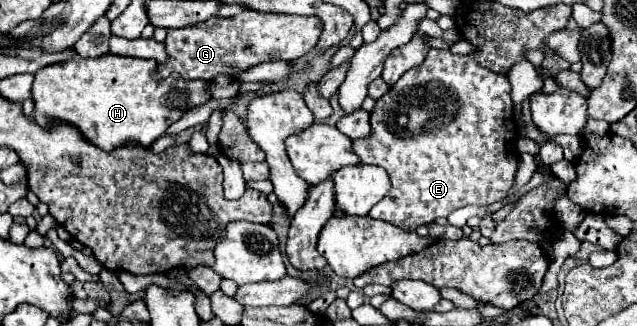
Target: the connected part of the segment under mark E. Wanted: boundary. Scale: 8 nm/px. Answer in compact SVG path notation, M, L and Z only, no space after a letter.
M429 50L427 58L423 60L421 66L415 66L415 70L407 70L397 82L395 86L389 88L387 94L383 94L373 112L371 112L371 134L369 138L363 138L363 140L353 140L353 152L365 162L365 164L377 164L377 166L383 166L391 178L391 190L389 194L377 202L369 216L371 218L377 218L377 220L385 220L385 222L391 222L403 230L409 230L413 232L417 226L421 224L429 224L433 222L435 218L439 216L449 216L451 212L463 208L463 206L469 206L469 204L479 204L479 206L489 206L493 202L499 202L503 200L511 186L513 186L513 180L515 180L515 172L517 172L517 164L519 164L519 158L515 156L515 142L517 142L517 126L515 126L515 120L513 120L513 100L511 100L511 84L507 80L507 76L503 74L495 74L483 66L479 66L471 56L455 56L451 54L449 50Z

